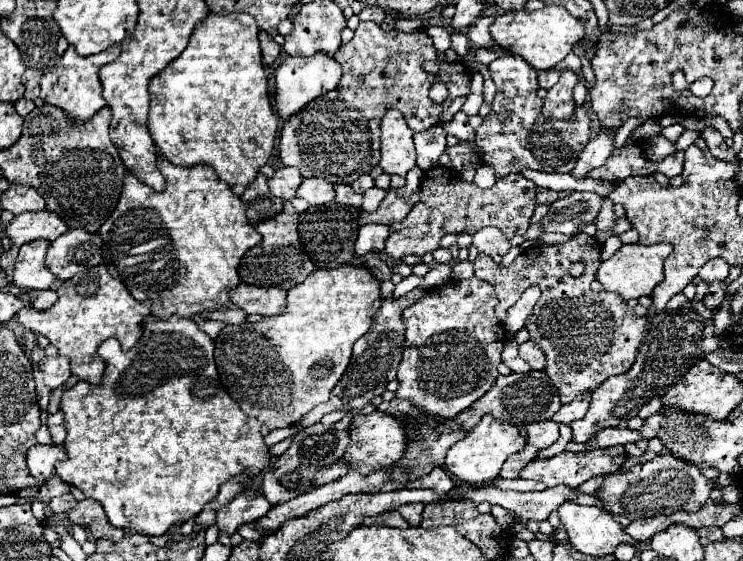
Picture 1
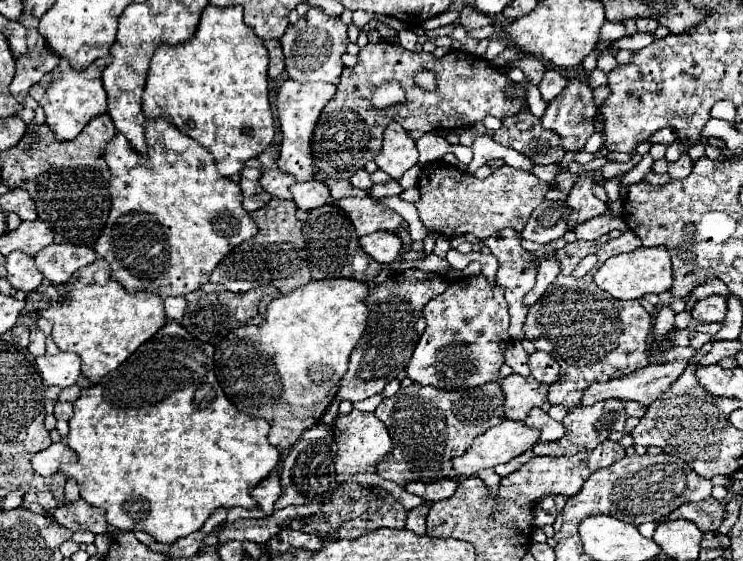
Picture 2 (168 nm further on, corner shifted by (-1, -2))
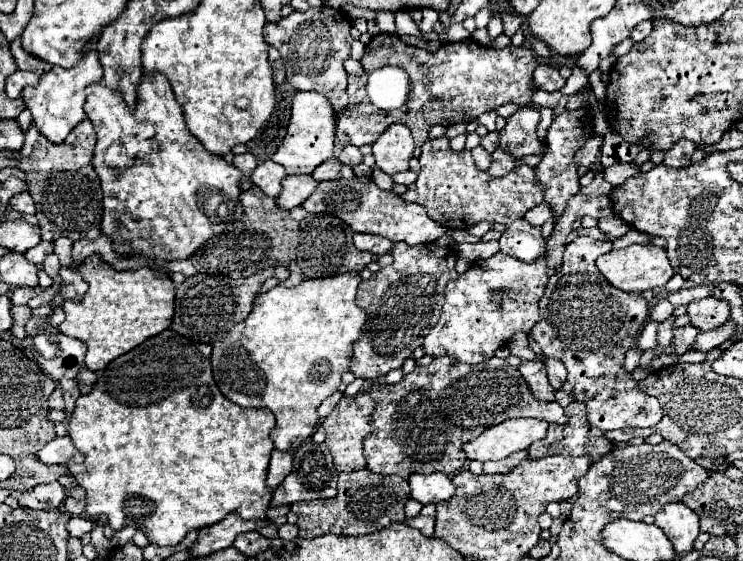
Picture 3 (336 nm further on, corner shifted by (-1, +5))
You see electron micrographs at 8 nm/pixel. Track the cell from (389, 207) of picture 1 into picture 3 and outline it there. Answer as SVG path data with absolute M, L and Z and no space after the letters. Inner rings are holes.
M353 178L353 180L331 180L331 182L319 182L317 190L301 204L307 212L327 212L327 214L335 214L339 216L343 222L347 222L351 226L353 232L369 232L369 234L379 234L389 238L391 242L407 242L411 246L415 244L427 244L437 240L441 234L445 234L445 228L437 222L433 222L427 214L425 208L419 204L409 204L405 202L401 196L397 196L395 192L385 192L381 188L377 188L375 182L365 180L365 178Z

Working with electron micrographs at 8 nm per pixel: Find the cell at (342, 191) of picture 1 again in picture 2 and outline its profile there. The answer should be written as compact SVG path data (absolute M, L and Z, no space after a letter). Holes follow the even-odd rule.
M327 179L323 181L329 187L329 193L333 199L343 199L343 197L365 197L367 191L353 187L347 179Z

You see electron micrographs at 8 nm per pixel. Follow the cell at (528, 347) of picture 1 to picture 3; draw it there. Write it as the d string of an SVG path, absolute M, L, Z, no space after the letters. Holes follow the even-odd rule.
M543 356L543 362L545 362L545 368L547 368L549 384L551 384L555 390L559 390L559 386L565 382L565 376L567 376L565 366L563 366L561 360L557 360L557 358L545 358L545 356Z

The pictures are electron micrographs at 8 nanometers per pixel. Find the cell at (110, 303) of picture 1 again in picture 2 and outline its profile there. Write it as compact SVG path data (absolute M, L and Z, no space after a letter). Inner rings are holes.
M103 257L73 273L65 289L67 293L59 305L41 309L37 317L53 321L53 341L61 351L73 351L81 357L83 375L91 383L99 383L103 375L117 369L141 343L151 339L167 323L163 299L153 291L127 291L111 275L109 263Z

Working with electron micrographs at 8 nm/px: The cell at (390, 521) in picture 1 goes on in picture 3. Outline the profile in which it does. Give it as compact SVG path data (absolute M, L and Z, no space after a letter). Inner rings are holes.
M371 470L357 472L341 472L337 494L333 498L317 500L317 502L299 502L293 504L291 510L299 516L299 534L301 538L313 538L321 534L343 534L343 536L361 536L377 532L389 522L405 522L403 506L409 500L409 484L401 476L379 476Z

